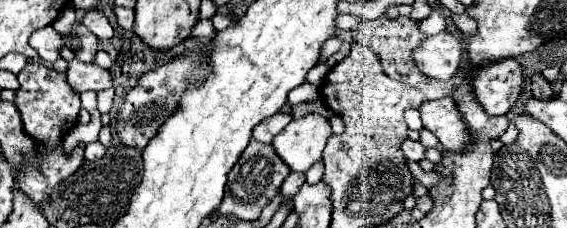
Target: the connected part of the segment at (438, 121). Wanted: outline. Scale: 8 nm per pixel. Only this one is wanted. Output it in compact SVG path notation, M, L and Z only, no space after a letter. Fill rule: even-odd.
M451 97L421 105L423 127L427 127L447 151L461 153L471 145L471 133Z

